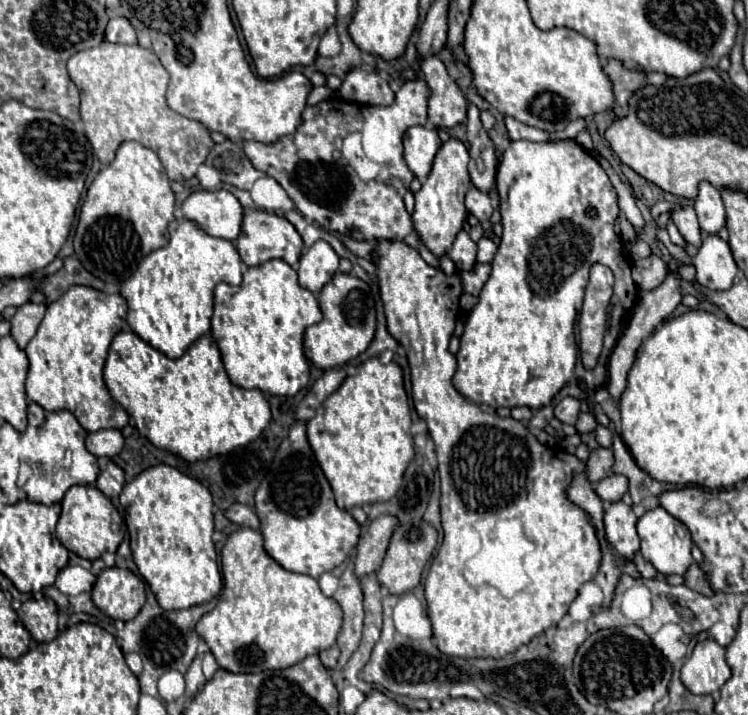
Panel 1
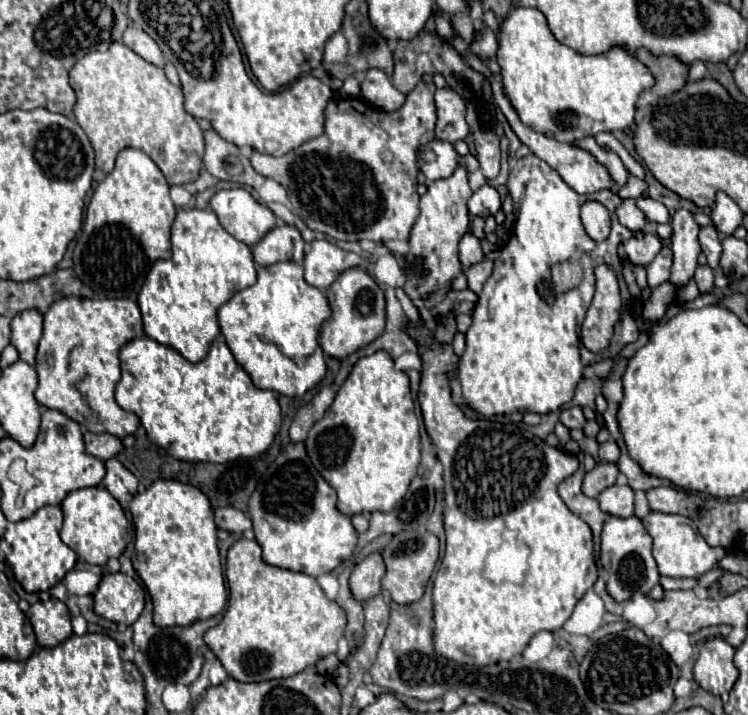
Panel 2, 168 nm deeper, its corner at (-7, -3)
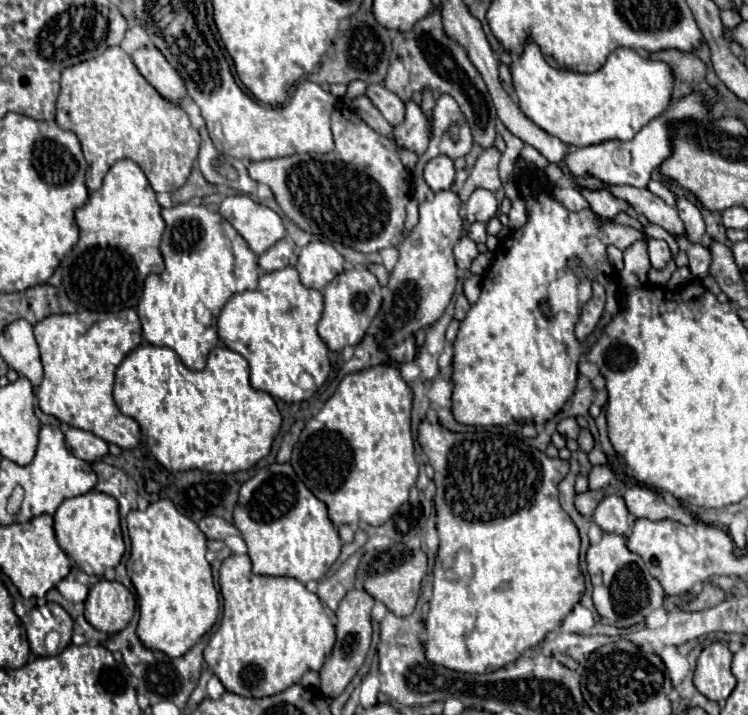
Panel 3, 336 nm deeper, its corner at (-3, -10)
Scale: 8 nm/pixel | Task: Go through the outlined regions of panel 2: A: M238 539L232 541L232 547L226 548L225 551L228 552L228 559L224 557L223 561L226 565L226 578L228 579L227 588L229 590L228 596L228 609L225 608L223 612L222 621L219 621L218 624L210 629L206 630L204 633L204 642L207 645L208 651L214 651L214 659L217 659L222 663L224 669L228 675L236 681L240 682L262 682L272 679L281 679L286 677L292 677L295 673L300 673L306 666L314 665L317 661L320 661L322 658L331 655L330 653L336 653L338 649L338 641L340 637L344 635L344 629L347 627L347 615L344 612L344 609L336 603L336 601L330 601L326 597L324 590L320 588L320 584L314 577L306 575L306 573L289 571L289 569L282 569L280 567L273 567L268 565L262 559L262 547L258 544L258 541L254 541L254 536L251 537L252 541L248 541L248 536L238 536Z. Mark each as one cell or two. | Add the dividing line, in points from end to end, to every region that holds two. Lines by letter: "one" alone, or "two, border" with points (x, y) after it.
A: one

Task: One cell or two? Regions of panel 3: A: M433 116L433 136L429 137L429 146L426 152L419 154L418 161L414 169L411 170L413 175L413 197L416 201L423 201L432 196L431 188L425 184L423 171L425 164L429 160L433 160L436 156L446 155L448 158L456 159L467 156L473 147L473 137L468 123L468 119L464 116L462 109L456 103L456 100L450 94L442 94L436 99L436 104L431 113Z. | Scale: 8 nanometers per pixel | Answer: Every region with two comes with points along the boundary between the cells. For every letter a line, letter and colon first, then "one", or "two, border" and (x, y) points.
A: one

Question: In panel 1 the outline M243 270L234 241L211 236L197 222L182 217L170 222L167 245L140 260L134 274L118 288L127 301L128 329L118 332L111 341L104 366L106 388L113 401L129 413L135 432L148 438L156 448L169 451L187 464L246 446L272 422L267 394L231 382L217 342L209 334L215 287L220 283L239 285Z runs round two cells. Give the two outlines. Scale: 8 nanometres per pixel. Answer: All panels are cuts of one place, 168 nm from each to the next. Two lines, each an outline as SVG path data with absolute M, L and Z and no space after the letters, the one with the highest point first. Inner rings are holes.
M188 218L173 219L168 243L145 256L118 292L128 306L127 328L167 358L183 357L188 348L211 330L217 284L239 285L244 266L235 242L207 234Z
M122 330L111 341L104 380L113 401L129 413L135 432L187 464L246 446L272 422L267 394L231 382L210 334L196 340L183 357L172 359L135 332Z

